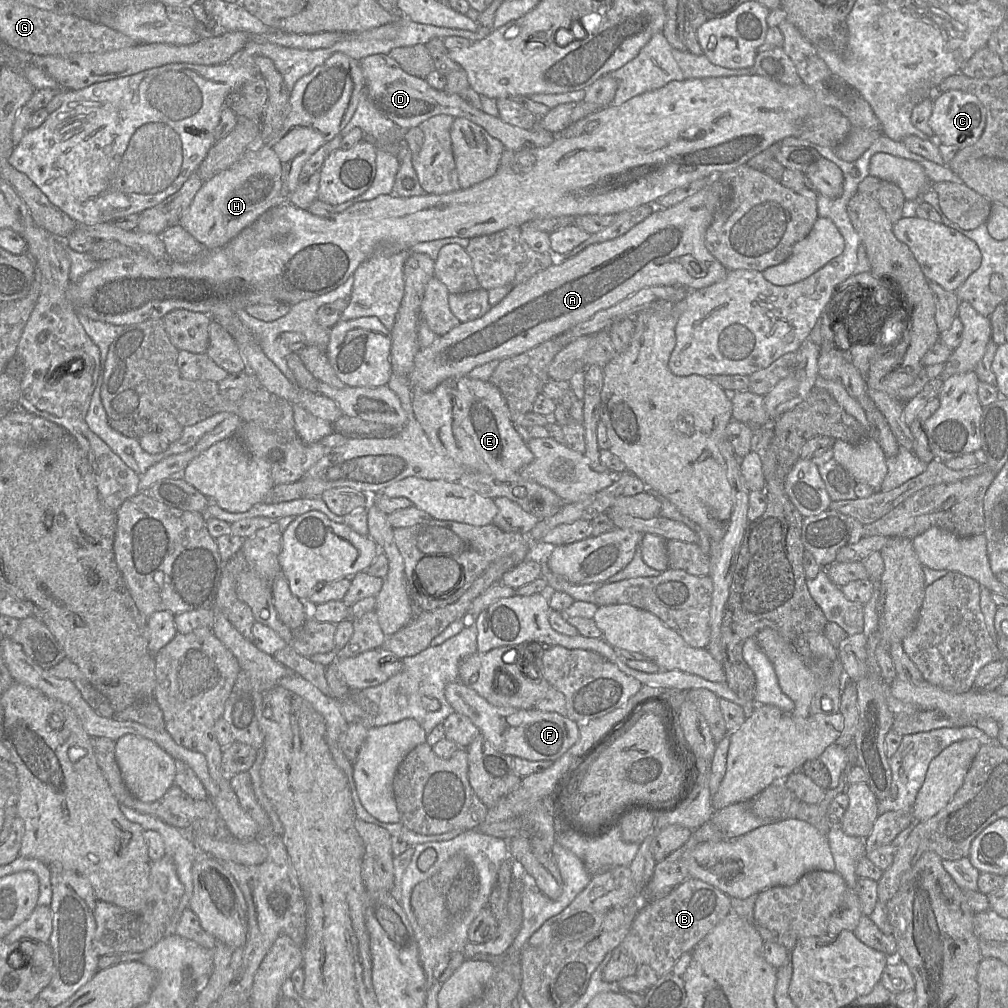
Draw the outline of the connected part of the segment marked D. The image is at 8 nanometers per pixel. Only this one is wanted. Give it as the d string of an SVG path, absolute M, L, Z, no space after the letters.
M373 54L359 61L367 96L371 104L386 118L404 130L419 126L425 120L441 114L453 118L465 118L486 130L493 138L499 140L505 149L518 152L524 148L531 135L525 130L503 122L499 117L489 115L469 105L459 94L432 88L425 79L406 73L388 54Z

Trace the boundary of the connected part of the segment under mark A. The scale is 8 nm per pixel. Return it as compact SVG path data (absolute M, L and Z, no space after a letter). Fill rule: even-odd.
M708 186L675 206L656 209L645 220L624 235L606 242L595 243L561 264L552 264L512 290L498 304L491 306L482 317L461 322L416 354L414 368L408 376L412 388L432 391L441 382L453 377L466 376L475 367L487 362L513 357L554 339L573 326L590 319L600 310L607 309L653 286L681 285L688 289L701 289L724 280L728 269L707 249L705 235L713 220L714 196Z

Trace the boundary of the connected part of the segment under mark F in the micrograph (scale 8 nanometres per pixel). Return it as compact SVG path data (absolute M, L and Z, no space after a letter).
M460 680L446 686L445 697L455 712L468 717L497 751L508 756L554 762L579 740L579 725L568 717L535 708L524 710L494 706Z

